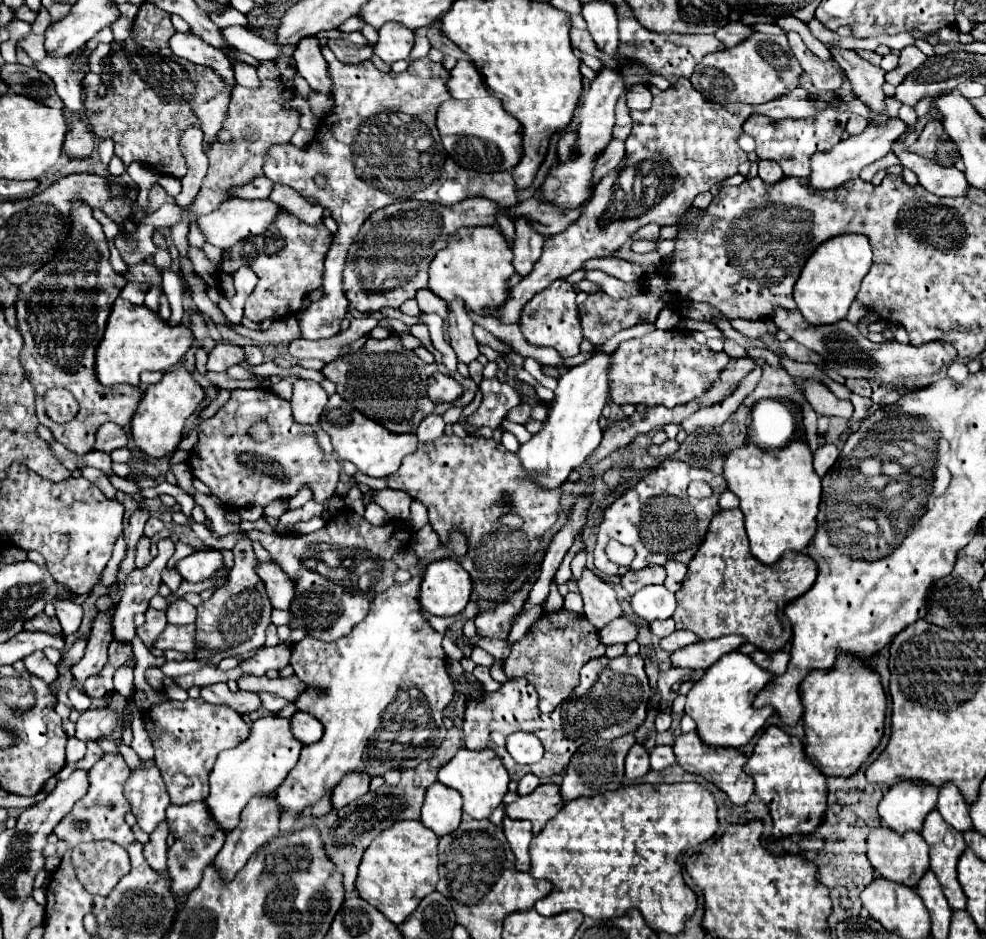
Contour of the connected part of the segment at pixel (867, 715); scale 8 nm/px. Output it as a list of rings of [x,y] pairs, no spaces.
[[[839,655],[835,667],[827,671],[811,671],[811,675],[807,675],[801,683],[801,701],[805,707],[805,753],[809,761],[819,765],[819,771],[825,777],[851,777],[883,737],[887,697],[879,673],[867,663],[859,663],[859,659],[851,659],[851,655]]]

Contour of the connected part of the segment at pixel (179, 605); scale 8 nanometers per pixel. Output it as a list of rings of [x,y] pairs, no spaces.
[[[175,599],[167,609],[167,621],[171,625],[191,625],[195,623],[195,615],[197,615],[195,607],[183,599]]]

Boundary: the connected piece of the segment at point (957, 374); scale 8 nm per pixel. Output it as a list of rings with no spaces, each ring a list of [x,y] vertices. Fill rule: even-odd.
[[[955,361],[955,363],[951,363],[951,365],[949,365],[947,375],[949,375],[951,379],[955,379],[955,381],[965,381],[965,379],[967,379],[967,375],[969,375],[969,371],[967,371],[967,365],[965,365],[965,363]]]

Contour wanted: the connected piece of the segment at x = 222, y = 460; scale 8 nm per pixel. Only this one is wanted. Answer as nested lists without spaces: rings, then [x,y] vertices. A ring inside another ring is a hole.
[[[265,389],[231,391],[231,399],[219,413],[201,423],[199,441],[187,463],[193,475],[211,489],[211,495],[233,509],[245,505],[267,507],[275,499],[293,497],[301,485],[309,485],[313,489],[313,499],[323,503],[335,493],[341,473],[341,463],[333,455],[321,451],[313,427],[295,423],[289,401]],[[257,421],[269,423],[269,441],[257,443],[249,435],[249,427]]]

